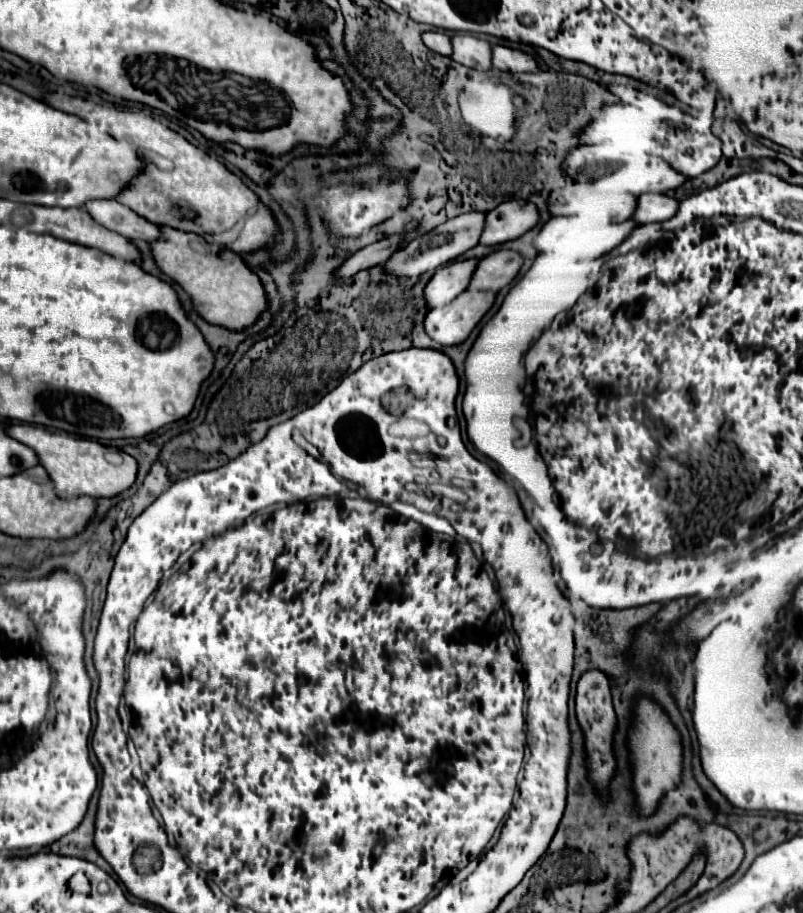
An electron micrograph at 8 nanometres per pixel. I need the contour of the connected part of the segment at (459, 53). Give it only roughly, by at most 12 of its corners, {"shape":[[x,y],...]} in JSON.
{"shape":[[471,34],[451,36],[451,60],[491,68],[491,46]]}

